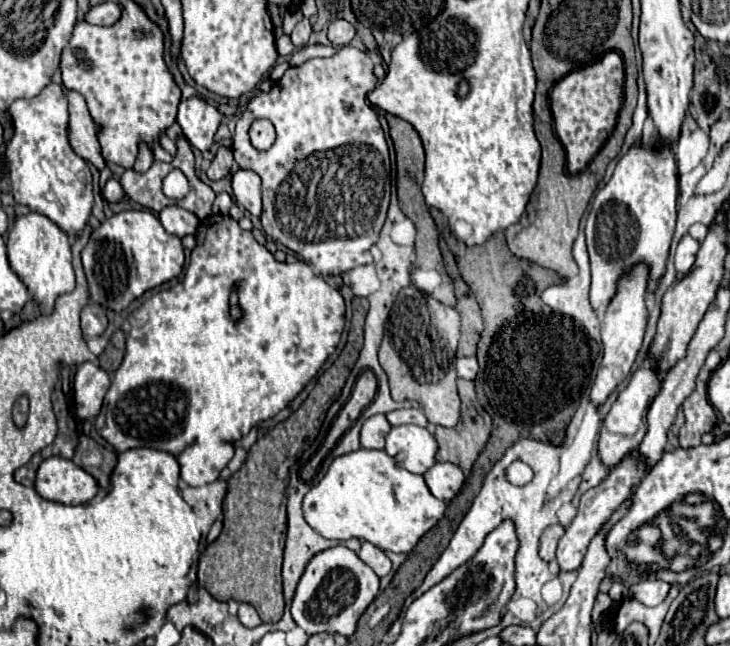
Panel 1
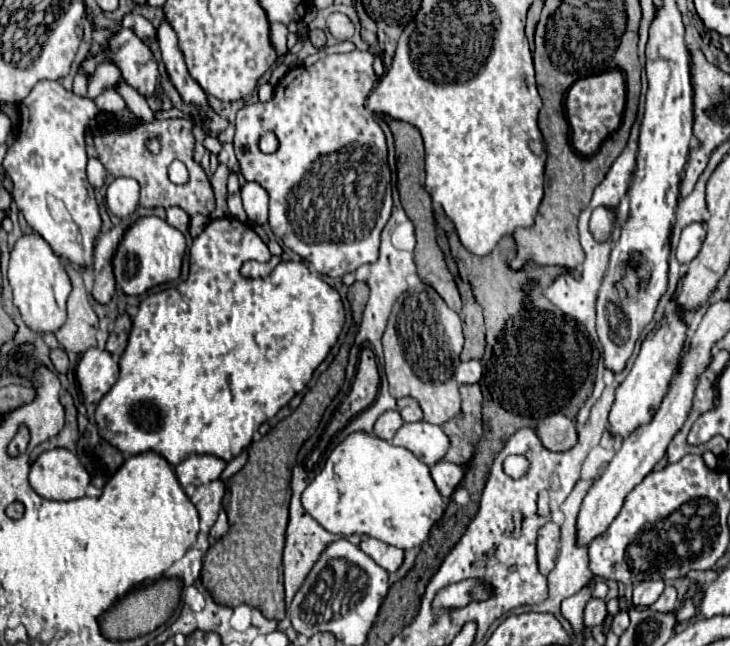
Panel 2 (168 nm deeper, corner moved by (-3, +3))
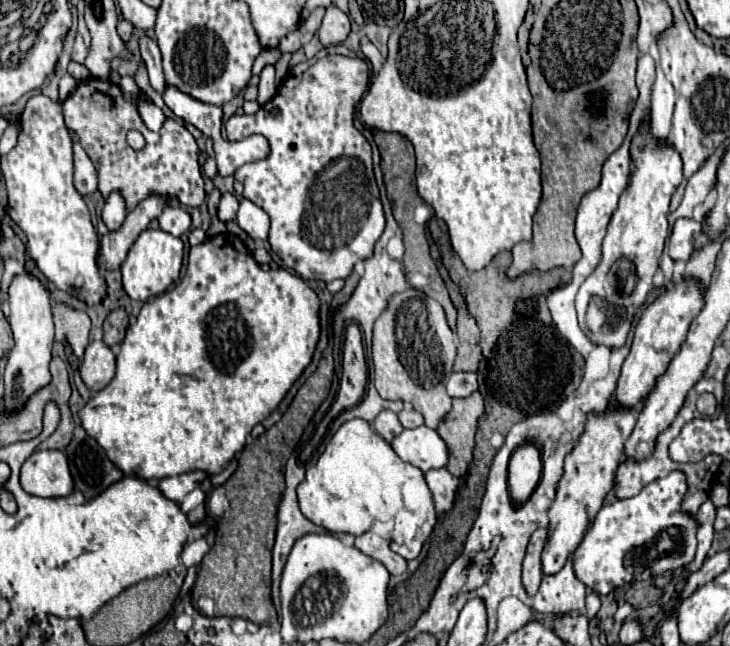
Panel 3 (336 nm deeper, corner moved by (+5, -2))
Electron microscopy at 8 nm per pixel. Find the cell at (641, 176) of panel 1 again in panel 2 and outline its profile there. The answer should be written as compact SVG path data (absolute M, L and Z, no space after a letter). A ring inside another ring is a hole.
M597 208L591 216L591 232L597 240L607 240L611 236L615 224L615 212L609 212L605 208Z

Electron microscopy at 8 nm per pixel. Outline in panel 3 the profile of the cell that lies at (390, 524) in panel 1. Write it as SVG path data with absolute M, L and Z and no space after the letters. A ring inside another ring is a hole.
M363 419L341 425L319 461L307 469L297 497L301 513L311 523L331 533L349 533L357 537L371 531L375 521L383 521L383 517L393 519L395 525L389 543L391 549L407 561L421 553L423 543L437 523L433 495L425 483L423 471L401 461L391 445Z

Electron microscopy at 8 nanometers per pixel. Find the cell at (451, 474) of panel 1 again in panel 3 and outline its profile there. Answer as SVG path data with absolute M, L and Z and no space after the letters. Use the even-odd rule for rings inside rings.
M431 469L425 473L425 481L433 491L437 513L449 511L455 499L455 491L459 487L459 479L453 477L447 469Z

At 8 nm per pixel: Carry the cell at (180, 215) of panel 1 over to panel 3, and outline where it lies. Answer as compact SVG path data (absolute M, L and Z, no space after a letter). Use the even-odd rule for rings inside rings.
M179 205L165 207L163 213L157 217L157 221L159 221L159 227L163 231L167 231L167 233L171 233L175 237L179 237L179 235L183 235L183 233L187 233L191 229L189 213Z

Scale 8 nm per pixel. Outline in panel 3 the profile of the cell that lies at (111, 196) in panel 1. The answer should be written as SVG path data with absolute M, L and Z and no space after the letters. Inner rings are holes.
M113 191L107 199L105 199L105 207L103 207L103 221L107 225L109 231L115 231L123 225L123 219L127 215L127 207L125 207L125 199L119 191Z

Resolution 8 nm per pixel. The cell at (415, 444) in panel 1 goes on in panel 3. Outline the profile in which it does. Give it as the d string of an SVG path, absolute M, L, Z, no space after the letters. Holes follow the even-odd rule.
M425 425L405 429L389 445L403 461L419 467L423 473L447 465L447 445L437 435L437 431Z

